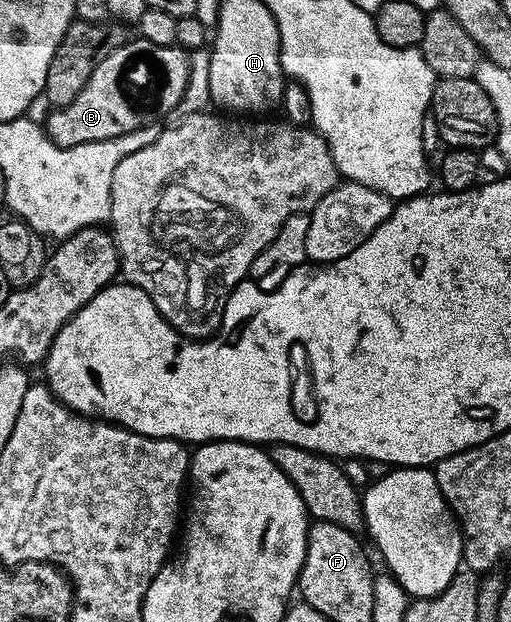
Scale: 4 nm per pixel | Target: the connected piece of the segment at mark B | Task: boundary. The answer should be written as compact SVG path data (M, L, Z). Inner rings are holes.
M142 37L137 43L128 43L125 47L113 46L100 64L90 73L90 81L70 101L70 105L49 110L46 134L59 147L73 147L106 141L114 137L122 137L131 131L139 131L142 120L136 116L136 107L132 104L132 66L136 59L145 59L148 63L157 63L164 67L164 76L160 79L160 107L164 111L175 112L182 101L182 93L186 93L188 84L189 52L178 46L159 47Z

